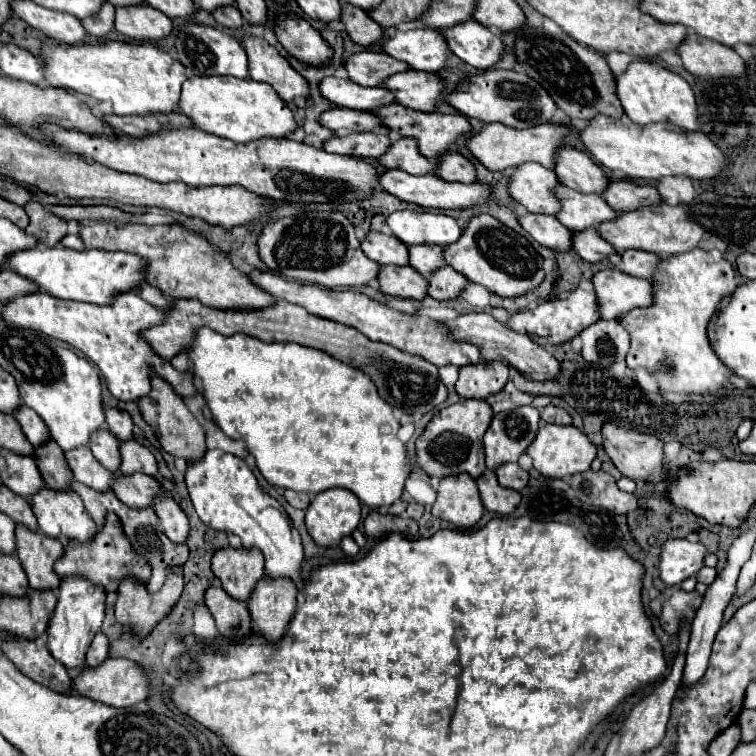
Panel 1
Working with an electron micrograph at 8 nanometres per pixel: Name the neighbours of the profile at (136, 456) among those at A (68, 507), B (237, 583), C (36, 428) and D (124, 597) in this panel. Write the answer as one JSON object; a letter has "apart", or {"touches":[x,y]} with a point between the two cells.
{"A":"apart","B":"apart","C":"apart","D":"apart"}

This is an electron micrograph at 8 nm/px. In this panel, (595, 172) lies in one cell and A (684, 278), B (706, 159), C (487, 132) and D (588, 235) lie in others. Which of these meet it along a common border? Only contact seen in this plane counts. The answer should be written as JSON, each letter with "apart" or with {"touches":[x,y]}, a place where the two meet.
{"A":"apart","B":{"touches":[595,162]},"C":{"touches":[555,154]},"D":"apart"}

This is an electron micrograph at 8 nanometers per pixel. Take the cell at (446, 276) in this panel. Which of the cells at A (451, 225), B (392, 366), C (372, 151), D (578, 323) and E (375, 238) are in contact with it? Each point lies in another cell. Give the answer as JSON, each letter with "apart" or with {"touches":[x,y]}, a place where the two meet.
{"A":"apart","B":"apart","C":"apart","D":"apart","E":"apart"}

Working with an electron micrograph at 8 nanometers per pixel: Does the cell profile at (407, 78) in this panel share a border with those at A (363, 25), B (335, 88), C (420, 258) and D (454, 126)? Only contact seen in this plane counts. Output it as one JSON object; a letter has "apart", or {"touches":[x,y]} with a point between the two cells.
{"A":"apart","B":{"touches":[390,92]},"C":"apart","D":{"touches":[413,108]}}

